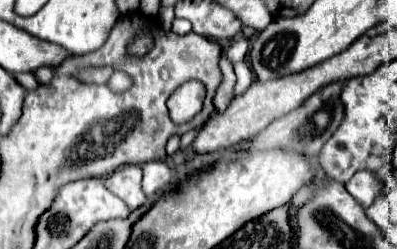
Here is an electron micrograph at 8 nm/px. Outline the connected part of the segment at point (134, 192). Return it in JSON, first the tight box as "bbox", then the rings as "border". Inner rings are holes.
{"bbox":[106,165,146,211],"border":[[[126,165],[124,169],[118,169],[112,175],[108,175],[106,187],[114,195],[118,195],[122,201],[126,201],[130,211],[134,211],[146,203],[146,197],[144,197],[142,187],[140,187],[142,169],[138,165]],[[124,169],[126,169],[126,173],[124,173]]]}

